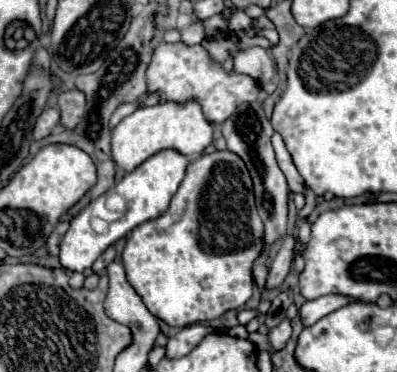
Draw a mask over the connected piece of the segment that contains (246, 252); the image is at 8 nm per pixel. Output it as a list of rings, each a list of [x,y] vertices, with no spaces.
[[[214,151],[210,155],[200,155],[196,161],[192,161],[186,169],[186,177],[184,181],[180,183],[176,195],[172,197],[170,201],[170,207],[156,219],[150,219],[138,227],[134,227],[128,235],[128,241],[126,241],[126,247],[122,251],[122,263],[126,267],[126,277],[128,277],[128,283],[136,289],[136,293],[140,295],[140,299],[144,301],[146,309],[156,315],[158,319],[162,319],[164,323],[168,323],[170,327],[186,327],[186,325],[192,325],[192,323],[200,323],[200,321],[212,321],[212,319],[218,319],[220,315],[224,315],[226,311],[230,309],[240,309],[244,307],[244,303],[252,297],[252,287],[254,287],[254,281],[252,281],[252,263],[254,259],[260,255],[262,247],[264,247],[264,225],[260,221],[260,215],[256,211],[256,205],[254,205],[254,193],[252,193],[252,179],[250,179],[250,173],[244,165],[244,161],[240,161],[240,157],[236,157],[236,153],[232,151]]]

